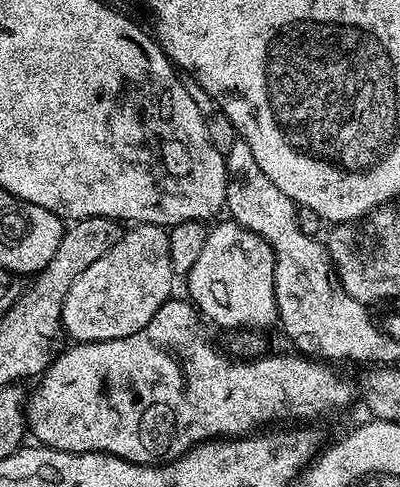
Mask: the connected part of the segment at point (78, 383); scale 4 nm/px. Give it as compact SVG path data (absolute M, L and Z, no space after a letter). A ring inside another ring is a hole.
M172 296L167 299L165 304L161 304L161 308L157 308L157 312L153 316L153 320L149 320L149 324L145 328L141 328L137 332L133 332L129 336L121 336L117 340L105 340L104 342L75 342L74 344L68 345L66 349L55 355L55 359L51 361L51 367L46 370L44 374L39 375L37 381L34 383L35 391L28 393L25 398L25 413L27 415L27 428L32 438L40 446L48 446L50 450L60 450L61 452L101 452L102 454L112 454L117 456L121 460L129 460L130 462L136 462L142 466L158 466L165 462L172 462L174 458L180 458L181 455L187 451L192 450L198 442L210 442L212 438L246 438L256 432L262 431L264 428L270 427L272 424L315 424L318 418L323 418L326 414L335 414L338 410L343 410L351 401L356 401L357 398L357 386L350 382L347 378L342 378L337 371L334 370L334 365L328 364L323 360L316 360L310 356L304 356L298 352L290 352L291 354L270 354L270 352L264 353L258 358L248 358L246 360L232 356L230 353L218 350L217 347L211 343L211 338L207 335L208 327L205 325L204 319L201 317L198 310L195 309L195 303L188 300L186 297Z

